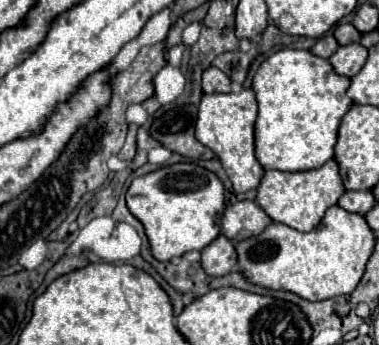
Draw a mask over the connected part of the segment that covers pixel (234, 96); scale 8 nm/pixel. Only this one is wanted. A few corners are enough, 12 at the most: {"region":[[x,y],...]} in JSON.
{"region":[[252,89],[202,95],[196,139],[236,193],[264,173],[254,157]]}

